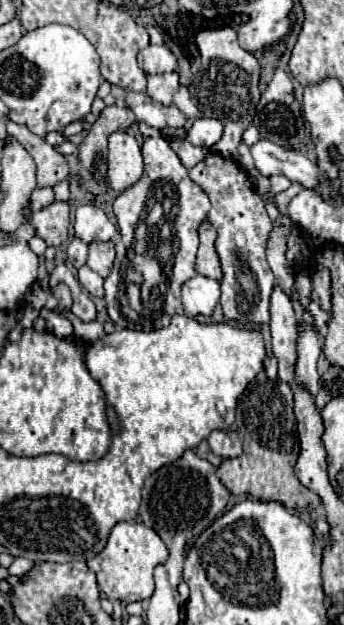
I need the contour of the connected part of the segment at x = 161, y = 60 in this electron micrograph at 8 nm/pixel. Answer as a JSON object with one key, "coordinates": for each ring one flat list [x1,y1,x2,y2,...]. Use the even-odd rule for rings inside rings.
{"coordinates":[[149,45,145,47,139,57,137,57,137,63,139,67,145,71,145,73,167,73,167,71,175,71,177,67,177,59,175,55,163,47,163,45]]}

